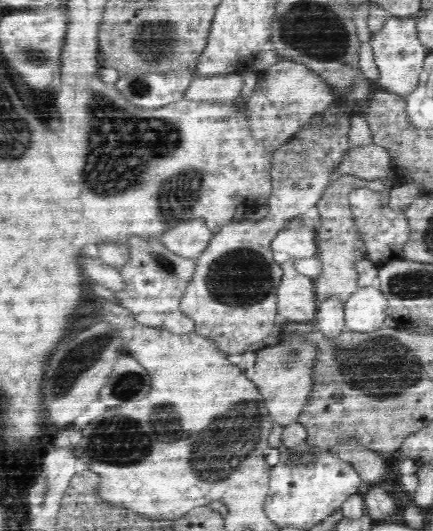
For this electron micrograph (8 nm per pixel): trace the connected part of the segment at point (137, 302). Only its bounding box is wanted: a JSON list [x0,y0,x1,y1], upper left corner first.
[114,238,196,334]

